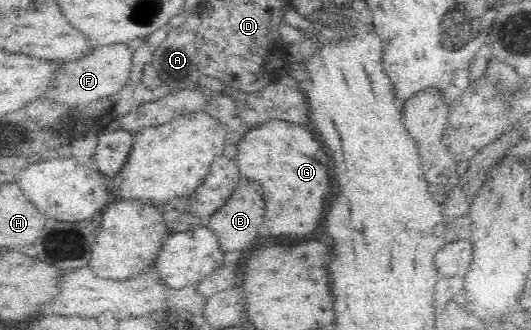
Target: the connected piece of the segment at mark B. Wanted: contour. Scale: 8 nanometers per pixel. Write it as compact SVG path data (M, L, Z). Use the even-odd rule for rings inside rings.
M241 178L239 186L233 192L233 196L229 198L229 202L221 210L217 210L217 214L206 219L209 220L207 227L217 233L223 251L233 252L246 249L250 245L249 242L253 242L264 231L265 197L263 196L263 186L259 186L259 182Z

